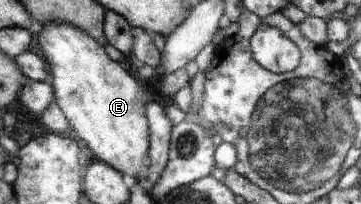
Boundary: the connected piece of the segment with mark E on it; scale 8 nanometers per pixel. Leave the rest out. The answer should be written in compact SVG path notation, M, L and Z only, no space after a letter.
M52 22L40 27L34 36L50 65L55 101L74 134L87 144L87 155L108 162L126 178L146 178L145 155L149 152L150 134L144 106L148 92L120 66L120 60L110 60L102 44L81 27Z

